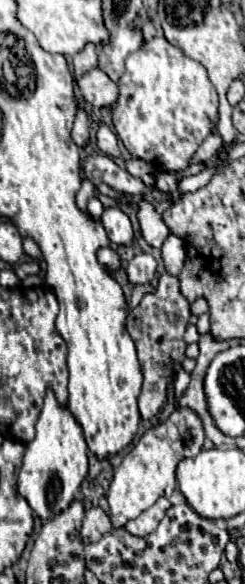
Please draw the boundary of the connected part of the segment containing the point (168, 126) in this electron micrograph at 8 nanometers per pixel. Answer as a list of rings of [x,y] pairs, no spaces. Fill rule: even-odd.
[[[164,36],[144,44],[126,60],[126,72],[118,80],[118,100],[112,106],[112,124],[132,158],[154,164],[156,172],[184,172],[198,146],[218,124],[218,94],[208,78],[208,70],[172,46]]]

